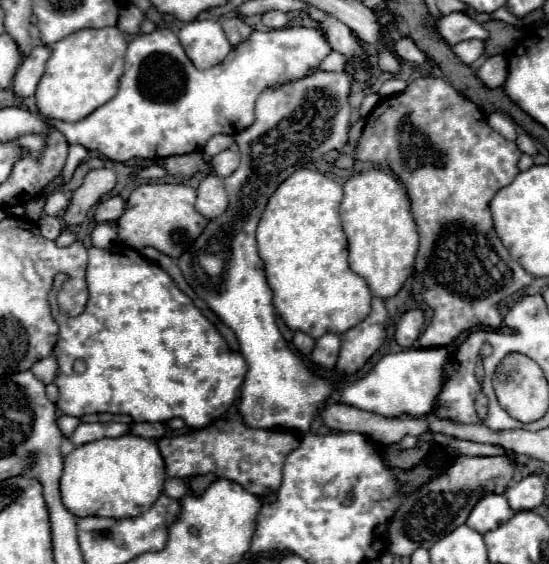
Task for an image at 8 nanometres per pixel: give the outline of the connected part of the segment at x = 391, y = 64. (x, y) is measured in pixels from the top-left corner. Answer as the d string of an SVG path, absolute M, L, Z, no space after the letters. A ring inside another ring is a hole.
M384 47L382 55L380 55L380 69L390 71L390 73L398 73L398 69L400 69L400 59L396 59L396 55L392 55L390 47Z

